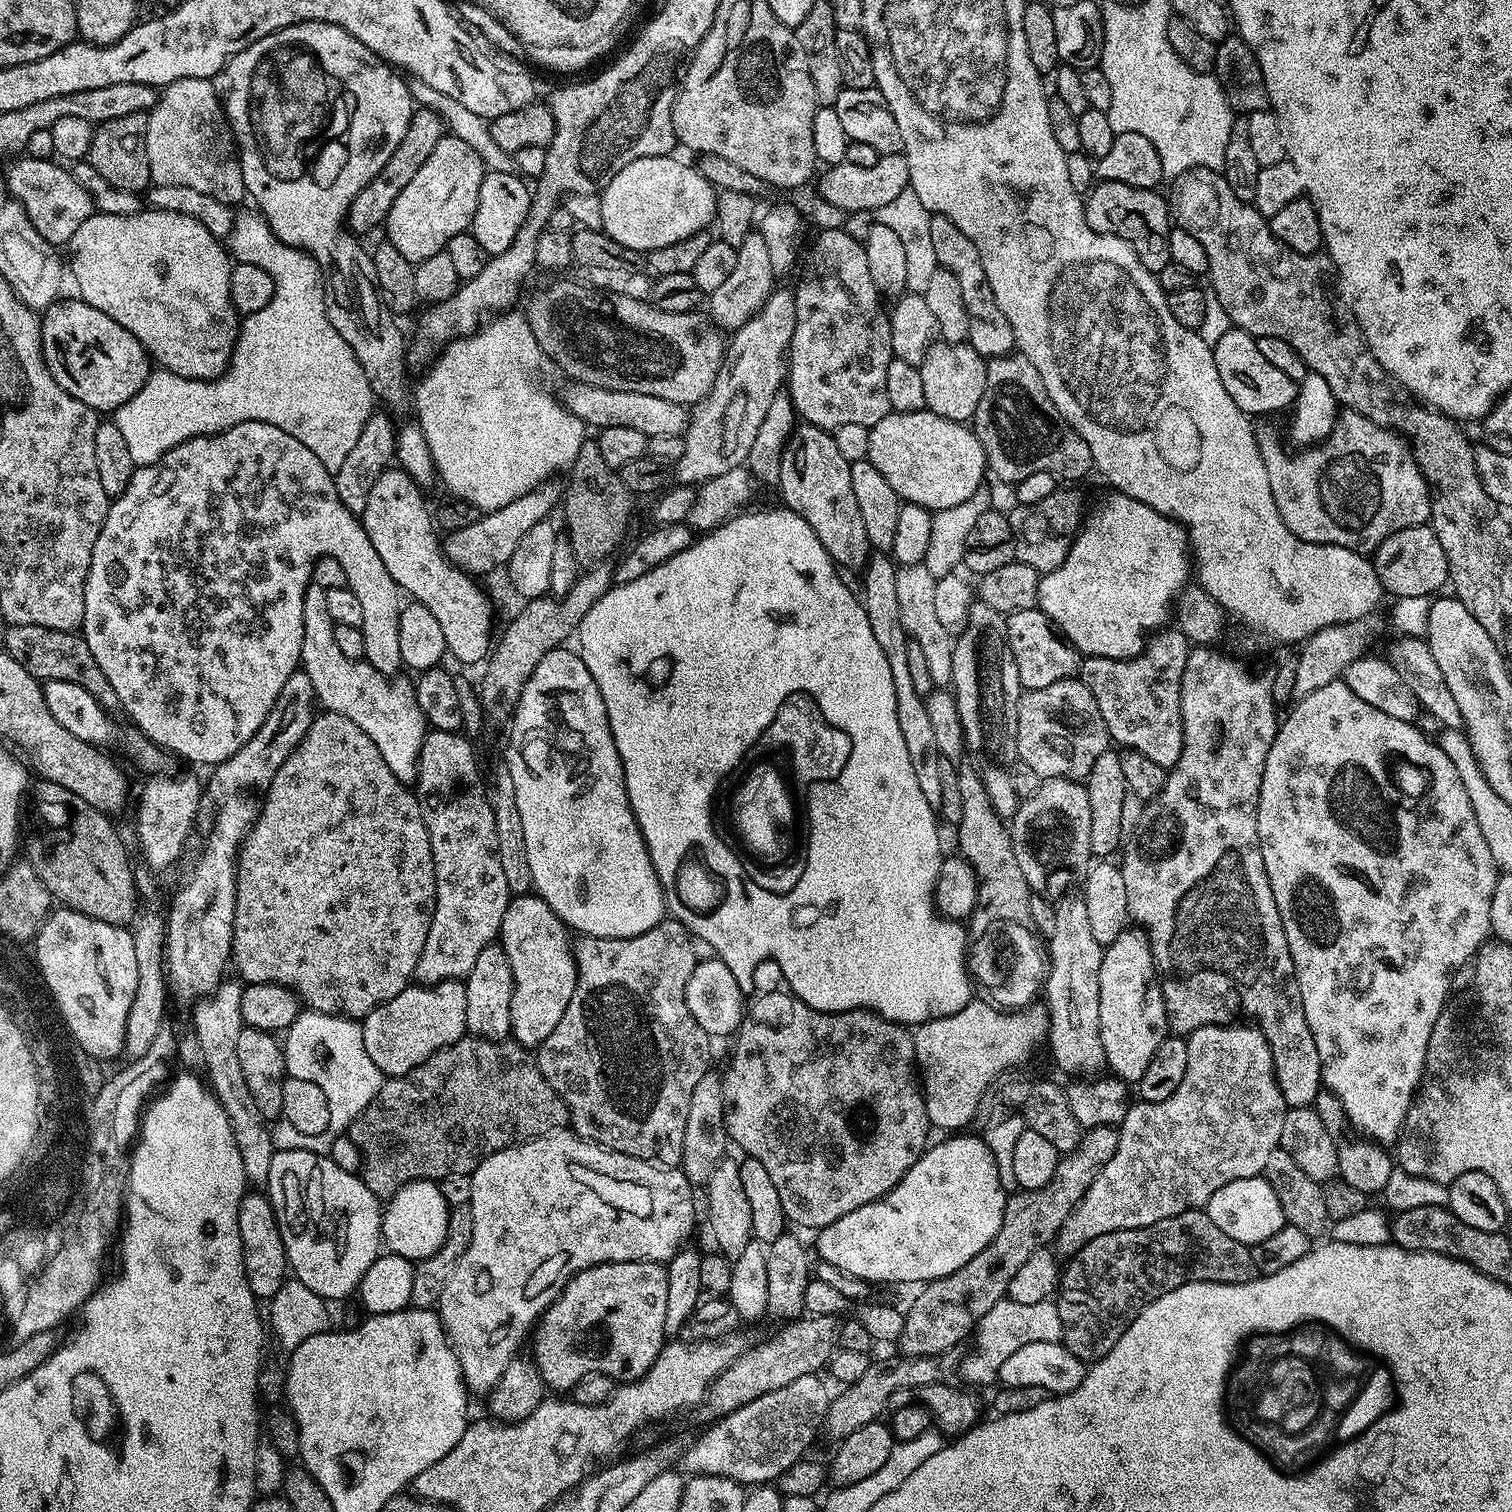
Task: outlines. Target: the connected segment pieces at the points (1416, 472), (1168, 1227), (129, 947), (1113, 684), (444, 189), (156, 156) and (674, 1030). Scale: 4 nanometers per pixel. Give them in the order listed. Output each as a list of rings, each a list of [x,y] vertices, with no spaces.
[[[1341,411],[1325,440],[1315,446],[1296,450],[1293,456],[1280,449],[1279,438],[1268,428],[1261,427],[1257,431],[1256,441],[1262,462],[1266,462],[1266,475],[1270,477],[1274,502],[1278,502],[1278,514],[1282,514],[1282,522],[1286,522],[1289,530],[1306,542],[1333,544],[1346,550],[1372,554],[1381,542],[1390,538],[1390,534],[1409,526],[1428,524],[1433,515],[1433,489],[1404,437],[1390,428],[1378,426],[1362,414]]]
[[[1204,1210],[1183,1212],[1162,1222],[1154,1222],[1154,1226],[1123,1228],[1102,1234],[1079,1248],[1063,1269],[1058,1295],[1054,1300],[1058,1316],[1062,1318],[1062,1342],[1082,1361],[1101,1360],[1118,1342],[1118,1338],[1122,1338],[1134,1318],[1138,1318],[1146,1306],[1162,1298],[1162,1294],[1170,1294],[1170,1290],[1194,1282],[1241,1284],[1256,1279],[1258,1271],[1251,1252],[1249,1245],[1235,1241],[1220,1227],[1214,1226]]]
[[[60,906],[57,921],[48,925],[44,936],[40,936],[40,964],[44,964],[44,972],[48,972],[48,984],[60,992],[60,1004],[64,1004],[64,1012],[68,1012],[68,1024],[72,1024],[76,1037],[84,1040],[84,1044],[92,1048],[92,1056],[101,1062],[123,1053],[126,1020],[138,988],[138,958],[134,954],[133,933],[124,931],[128,930]]]
[[[1172,626],[1165,627],[1155,639],[1134,660],[1084,656],[1078,676],[1090,694],[1094,694],[1109,737],[1115,743],[1117,740],[1121,749],[1146,754],[1150,762],[1158,762],[1158,766],[1171,770],[1184,749],[1180,687],[1190,643]]]
[[[446,134],[430,156],[418,166],[414,178],[410,178],[410,182],[407,183],[406,190],[398,194],[394,206],[388,212],[386,239],[411,262],[421,262],[436,253],[443,253],[455,235],[469,231],[478,202],[478,190],[485,175],[484,163],[477,152],[470,150],[470,146],[466,146],[466,142],[462,142],[456,136]]]
[[[182,78],[178,82],[163,85],[156,97],[156,104],[147,113],[142,139],[148,174],[153,185],[188,186],[198,194],[206,194],[229,206],[235,205],[235,200],[245,195],[236,146],[212,80]]]
[[[671,918],[630,938],[581,935],[577,940],[576,989],[550,1038],[535,1049],[538,1070],[568,1107],[571,1131],[581,1140],[662,1168],[677,1167],[683,1158],[690,1096],[710,1068],[710,1037],[694,1022],[684,1001],[686,984],[698,963],[697,945],[688,929]]]

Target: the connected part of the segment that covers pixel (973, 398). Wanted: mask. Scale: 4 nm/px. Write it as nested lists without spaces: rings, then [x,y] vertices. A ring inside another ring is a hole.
[[[933,343],[928,348],[924,360],[919,364],[922,387],[926,394],[925,409],[947,420],[971,421],[986,390],[988,364],[985,357],[967,343],[939,343]]]

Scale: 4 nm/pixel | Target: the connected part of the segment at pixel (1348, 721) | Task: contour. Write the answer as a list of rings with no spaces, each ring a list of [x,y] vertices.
[[[1343,679],[1335,680],[1318,690],[1314,690],[1314,694],[1301,696],[1295,703],[1296,709],[1285,720],[1283,717],[1282,723],[1276,729],[1276,737],[1270,746],[1270,754],[1266,756],[1266,766],[1262,774],[1262,786],[1258,798],[1258,810],[1256,811],[1262,862],[1266,866],[1266,878],[1270,878],[1270,890],[1274,890],[1274,902],[1278,906],[1278,914],[1282,918],[1282,926],[1286,930],[1286,942],[1290,946],[1290,958],[1294,962],[1296,981],[1298,982],[1298,990],[1306,1014],[1306,1022],[1310,1026],[1310,1034],[1314,1034],[1314,1046],[1318,1046],[1323,1087],[1340,1099],[1348,1115],[1348,1121],[1351,1122],[1357,1133],[1363,1134],[1367,1139],[1377,1144],[1392,1146],[1395,1145],[1399,1137],[1404,1119],[1408,1117],[1408,1112],[1412,1109],[1412,1102],[1416,1098],[1420,1081],[1424,1079],[1424,1063],[1426,1062],[1426,1050],[1430,1042],[1430,1034],[1434,1030],[1441,1012],[1445,1011],[1447,1004],[1444,1003],[1447,1002],[1448,991],[1452,988],[1452,975],[1464,963],[1467,965],[1479,952],[1480,945],[1489,939],[1492,931],[1490,926],[1490,898],[1494,898],[1494,886],[1496,885],[1498,869],[1494,858],[1490,854],[1490,846],[1486,846],[1486,838],[1482,838],[1482,826],[1478,826],[1474,806],[1470,806],[1470,794],[1466,794],[1466,786],[1462,786],[1462,778],[1458,774],[1458,770],[1454,770],[1454,762],[1450,762],[1450,758],[1443,752],[1435,739],[1427,740],[1415,728],[1417,726],[1415,723],[1406,720],[1395,720],[1390,718],[1390,714],[1382,714],[1382,710],[1374,710],[1374,706],[1370,706],[1370,702],[1362,702],[1362,698],[1358,698],[1358,694],[1354,694],[1354,690],[1347,688]]]

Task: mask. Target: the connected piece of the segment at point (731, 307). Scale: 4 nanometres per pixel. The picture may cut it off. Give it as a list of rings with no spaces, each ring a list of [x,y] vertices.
[[[753,230],[745,236],[740,248],[737,247],[733,267],[728,272],[726,281],[720,284],[718,290],[711,293],[709,315],[713,323],[723,331],[737,330],[763,309],[774,290],[774,282],[776,275],[770,262],[766,240],[760,231]]]

